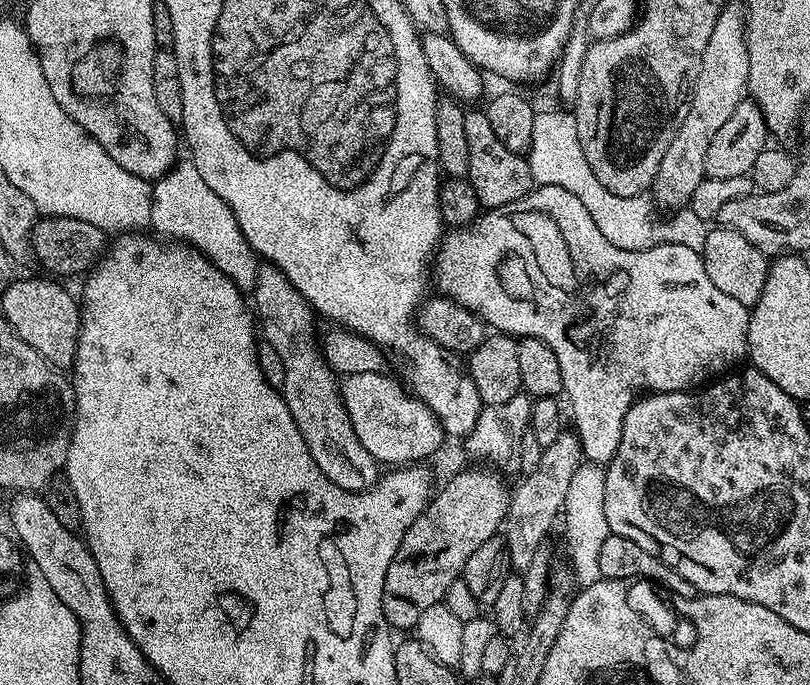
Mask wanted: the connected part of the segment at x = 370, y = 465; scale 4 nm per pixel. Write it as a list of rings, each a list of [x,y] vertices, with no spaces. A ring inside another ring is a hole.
[[[267,262],[261,263],[256,269],[255,296],[254,312],[258,317],[263,343],[272,347],[282,369],[282,376],[284,372],[282,395],[290,410],[290,418],[294,418],[302,438],[306,438],[310,458],[314,458],[318,470],[322,470],[322,474],[326,474],[330,482],[342,486],[342,490],[368,491],[379,481],[382,472],[370,450],[366,450],[366,446],[358,442],[354,426],[350,426],[350,414],[346,414],[346,406],[340,397],[340,380],[325,362],[318,343],[316,313],[290,282],[290,278],[286,278],[282,270]]]

